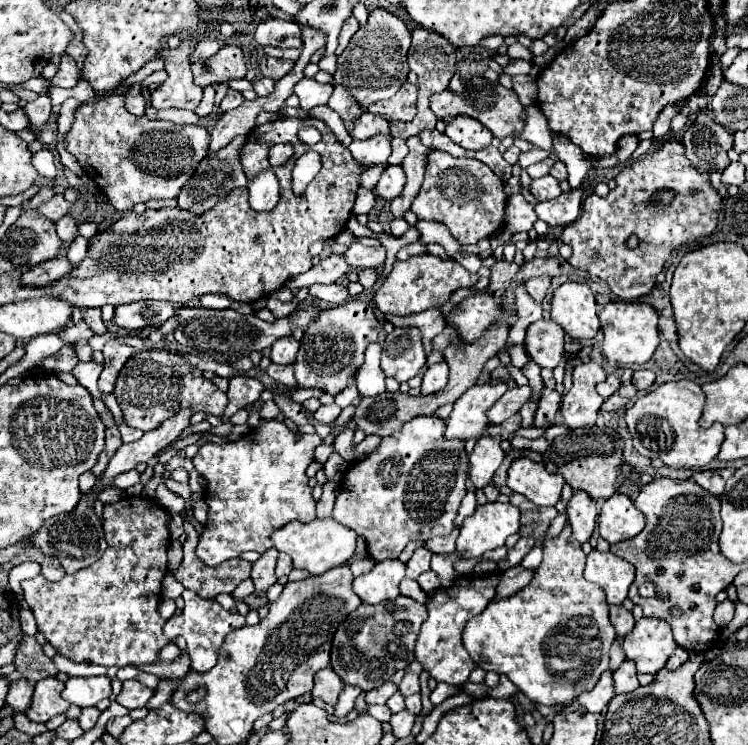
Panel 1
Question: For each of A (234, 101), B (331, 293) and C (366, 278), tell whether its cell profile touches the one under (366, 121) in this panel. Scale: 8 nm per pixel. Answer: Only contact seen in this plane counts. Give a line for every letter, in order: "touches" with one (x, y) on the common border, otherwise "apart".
A: apart
B: apart
C: apart

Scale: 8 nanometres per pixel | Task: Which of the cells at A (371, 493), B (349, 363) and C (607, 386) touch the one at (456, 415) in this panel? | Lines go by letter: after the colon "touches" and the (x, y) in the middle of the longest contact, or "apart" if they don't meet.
A: touches (451, 438)
B: apart
C: apart

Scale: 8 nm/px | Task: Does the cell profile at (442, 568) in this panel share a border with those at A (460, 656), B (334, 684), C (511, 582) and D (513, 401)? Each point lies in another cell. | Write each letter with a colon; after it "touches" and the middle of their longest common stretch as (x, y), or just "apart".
A: touches (449, 586)
B: apart
C: apart
D: apart

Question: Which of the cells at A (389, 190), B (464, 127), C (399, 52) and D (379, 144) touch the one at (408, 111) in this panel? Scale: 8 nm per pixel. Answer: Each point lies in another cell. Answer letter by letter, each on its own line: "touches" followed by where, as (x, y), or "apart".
A: apart
B: apart
C: touches (388, 97)
D: apart

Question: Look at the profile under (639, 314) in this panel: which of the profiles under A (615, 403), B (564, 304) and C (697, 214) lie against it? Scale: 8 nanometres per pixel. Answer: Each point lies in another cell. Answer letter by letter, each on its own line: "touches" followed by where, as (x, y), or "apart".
A: apart
B: touches (598, 317)
C: touches (628, 301)

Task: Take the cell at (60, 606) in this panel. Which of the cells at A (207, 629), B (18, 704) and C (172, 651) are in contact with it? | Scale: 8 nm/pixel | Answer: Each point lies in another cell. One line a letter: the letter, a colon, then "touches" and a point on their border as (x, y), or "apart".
A: touches (163, 630)
B: apart
C: touches (161, 650)

